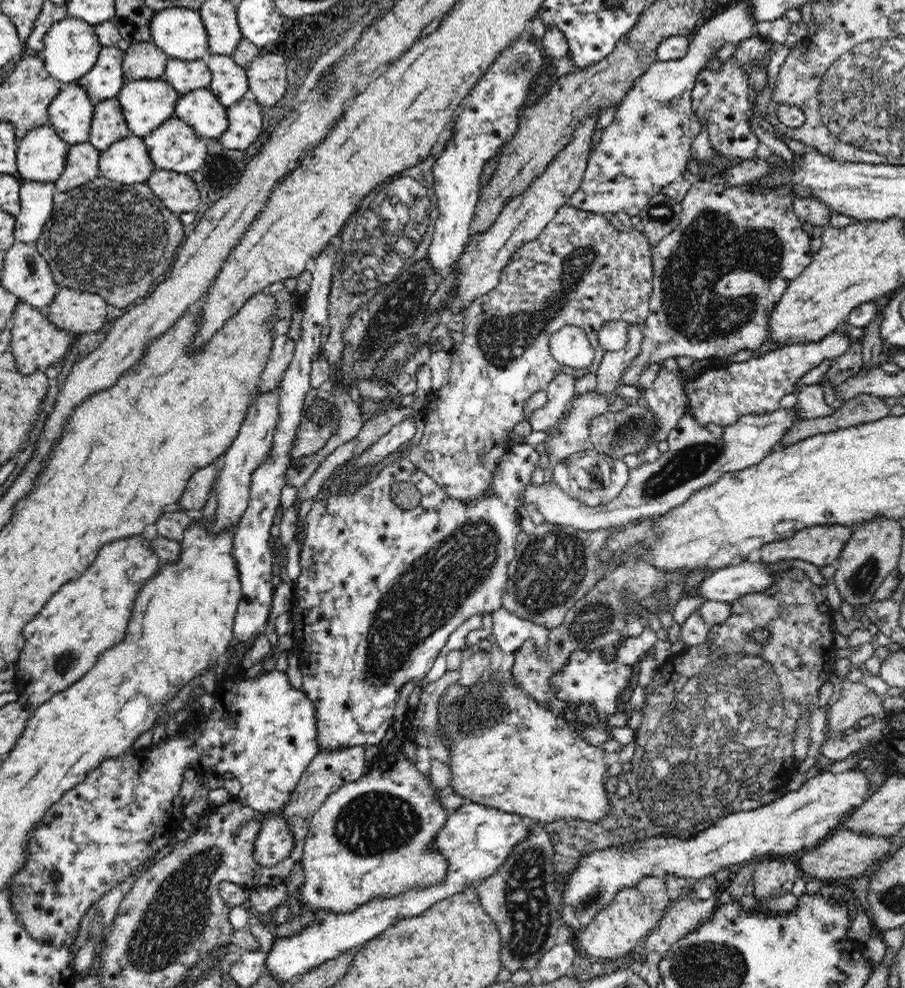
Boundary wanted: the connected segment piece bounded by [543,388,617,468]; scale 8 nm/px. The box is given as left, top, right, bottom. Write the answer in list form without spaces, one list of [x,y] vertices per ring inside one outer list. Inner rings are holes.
[[[617,388],[610,396],[602,395],[602,393],[598,393],[596,390],[586,392],[582,395],[573,395],[567,410],[564,412],[564,421],[551,426],[549,428],[548,438],[543,442],[545,446],[545,455],[548,456],[551,468],[562,461],[571,459],[575,454],[593,452],[593,444],[590,440],[590,429],[588,429],[588,424],[590,424],[590,420],[596,418],[598,414],[606,414],[606,412],[610,410],[612,398],[616,394]]]

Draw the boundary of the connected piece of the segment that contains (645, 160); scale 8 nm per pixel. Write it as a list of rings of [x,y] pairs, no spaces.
[[[740,1],[704,23],[689,43],[688,52],[684,58],[677,61],[656,61],[647,72],[640,76],[626,94],[624,101],[618,106],[614,120],[602,132],[600,142],[591,150],[582,182],[578,190],[572,194],[568,205],[585,212],[604,216],[624,212],[630,217],[639,213],[656,197],[660,188],[685,177],[692,144],[695,136],[690,132],[690,116],[692,116],[691,93],[698,74],[705,68],[708,60],[717,54],[726,44],[738,44],[741,40],[752,36],[752,28],[756,28],[754,17],[750,13],[750,1]]]

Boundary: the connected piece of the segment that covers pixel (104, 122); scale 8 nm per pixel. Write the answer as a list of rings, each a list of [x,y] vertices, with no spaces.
[[[116,97],[97,103],[94,111],[90,124],[89,143],[99,151],[104,152],[112,144],[131,135]]]

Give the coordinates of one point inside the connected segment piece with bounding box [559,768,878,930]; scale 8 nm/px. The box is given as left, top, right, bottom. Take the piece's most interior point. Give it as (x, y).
(798, 821)

